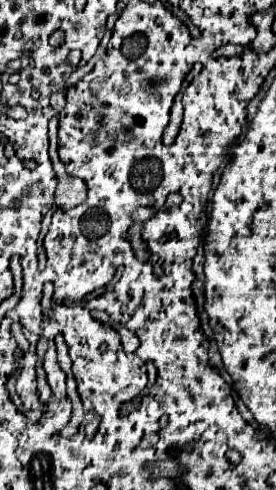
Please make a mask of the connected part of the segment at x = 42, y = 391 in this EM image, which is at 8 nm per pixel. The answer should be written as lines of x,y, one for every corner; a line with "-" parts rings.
38,360
36,367
37,374
37,388
41,401
49,401
51,399
51,389
48,385
45,377
45,371
43,369
43,362

